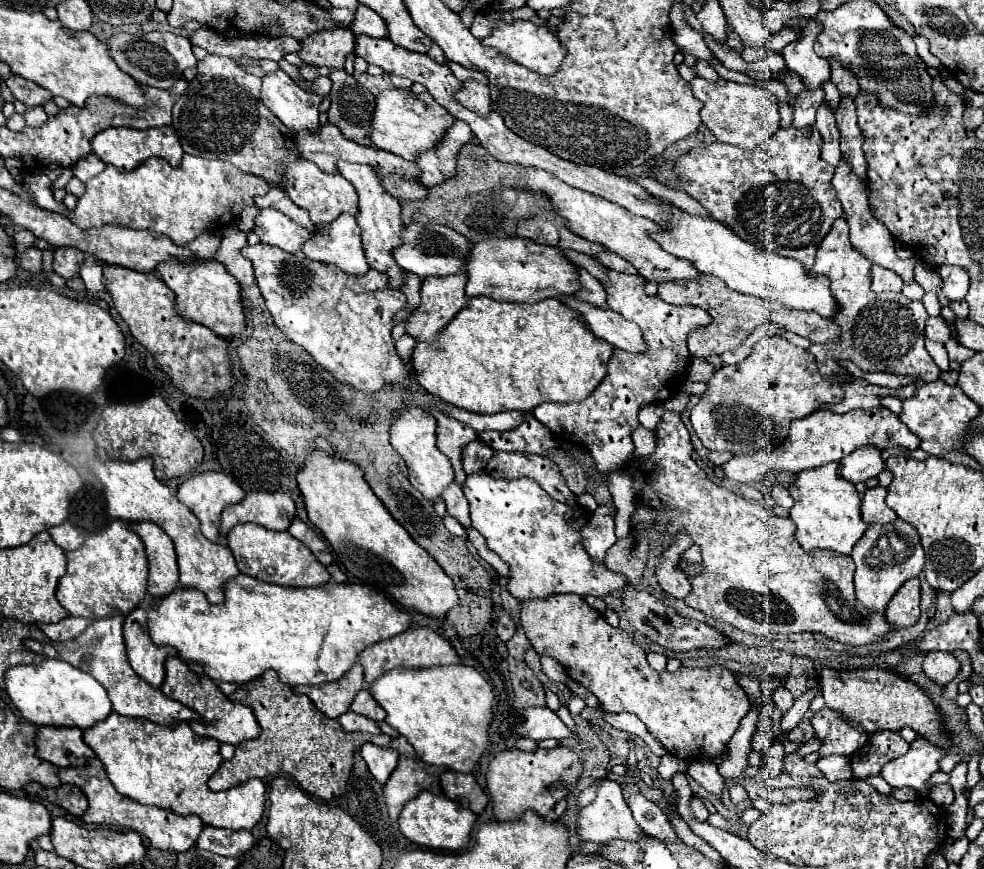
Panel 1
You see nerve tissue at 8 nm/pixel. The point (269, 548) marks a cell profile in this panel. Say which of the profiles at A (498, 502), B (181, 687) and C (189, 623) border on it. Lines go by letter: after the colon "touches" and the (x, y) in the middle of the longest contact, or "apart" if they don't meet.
A: apart
B: apart
C: touches (262, 579)

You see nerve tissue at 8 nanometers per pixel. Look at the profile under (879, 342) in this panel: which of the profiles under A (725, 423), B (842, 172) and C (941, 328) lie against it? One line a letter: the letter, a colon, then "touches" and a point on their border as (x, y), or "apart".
A: touches (819, 369)
B: touches (852, 242)
C: touches (924, 326)

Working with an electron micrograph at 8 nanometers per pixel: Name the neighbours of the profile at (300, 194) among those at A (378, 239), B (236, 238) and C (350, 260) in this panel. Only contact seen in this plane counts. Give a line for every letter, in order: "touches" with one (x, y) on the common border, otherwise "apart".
A: touches (353, 188)
B: apart
C: touches (340, 215)

